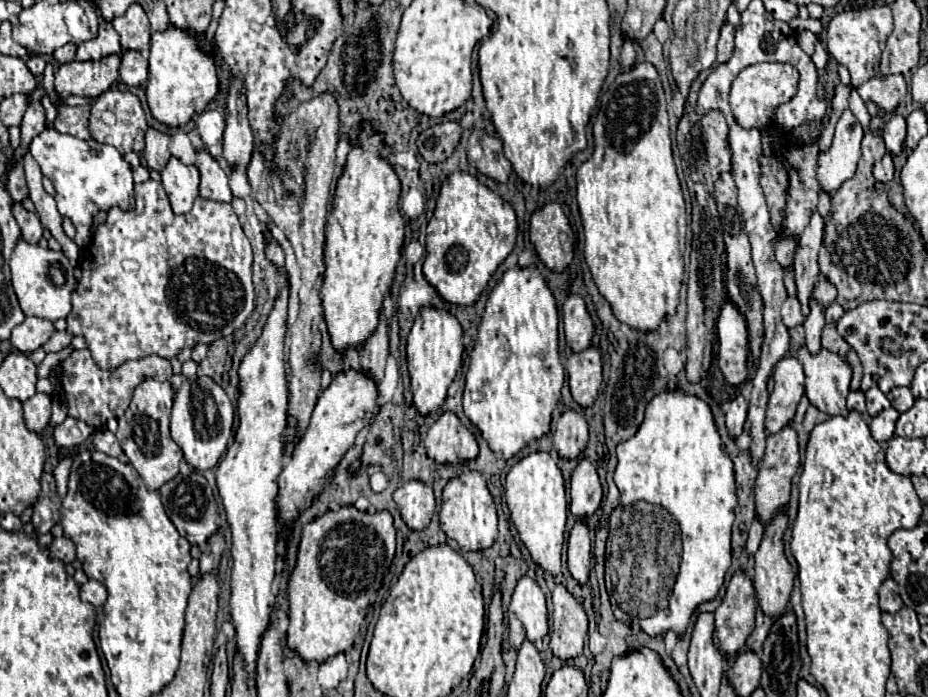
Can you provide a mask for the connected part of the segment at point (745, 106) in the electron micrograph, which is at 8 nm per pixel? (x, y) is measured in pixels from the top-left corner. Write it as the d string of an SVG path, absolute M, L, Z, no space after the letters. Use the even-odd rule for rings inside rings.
M760 63L760 65L746 67L734 79L732 91L730 91L730 107L736 117L736 123L746 129L772 127L772 119L770 119L772 111L776 109L778 103L786 103L796 93L796 85L798 85L798 71L790 65Z

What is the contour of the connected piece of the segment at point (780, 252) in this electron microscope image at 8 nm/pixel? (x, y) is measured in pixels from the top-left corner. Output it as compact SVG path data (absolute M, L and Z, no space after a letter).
M778 237L778 243L776 243L776 259L778 259L778 263L780 263L782 267L792 265L796 249L798 249L798 245L796 245L792 239Z

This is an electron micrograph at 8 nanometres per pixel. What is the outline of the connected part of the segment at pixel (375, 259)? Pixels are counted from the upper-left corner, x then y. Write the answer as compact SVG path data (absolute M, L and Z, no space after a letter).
M362 123L362 131L350 149L346 171L338 179L326 223L326 275L320 297L332 345L342 355L350 347L362 347L376 331L384 297L394 283L396 265L402 257L406 225L398 209L400 181L392 165L380 155L382 147L382 135L372 133L368 123Z

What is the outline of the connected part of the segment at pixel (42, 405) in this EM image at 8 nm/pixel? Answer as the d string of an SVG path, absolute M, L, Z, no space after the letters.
M36 393L34 397L30 397L24 403L24 419L26 427L40 435L50 421L50 397L44 393Z

